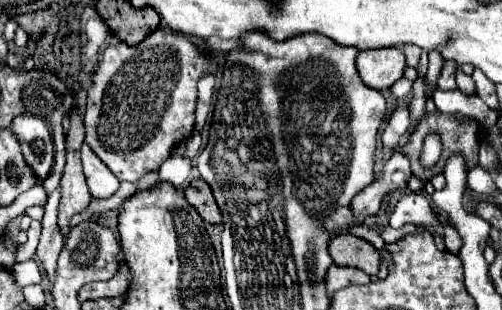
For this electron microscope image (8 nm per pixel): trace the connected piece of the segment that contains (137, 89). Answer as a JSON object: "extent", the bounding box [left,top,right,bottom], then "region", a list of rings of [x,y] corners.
{"extent":[84,28,218,182],"region":[[[156,28],[140,44],[128,46],[124,42],[110,44],[92,76],[88,90],[88,106],[84,114],[86,144],[94,154],[112,170],[118,180],[136,182],[144,174],[158,170],[164,160],[170,158],[174,146],[186,142],[194,130],[194,106],[196,106],[196,84],[206,74],[216,74],[218,62],[208,52],[200,50],[192,40],[172,30]]]}

